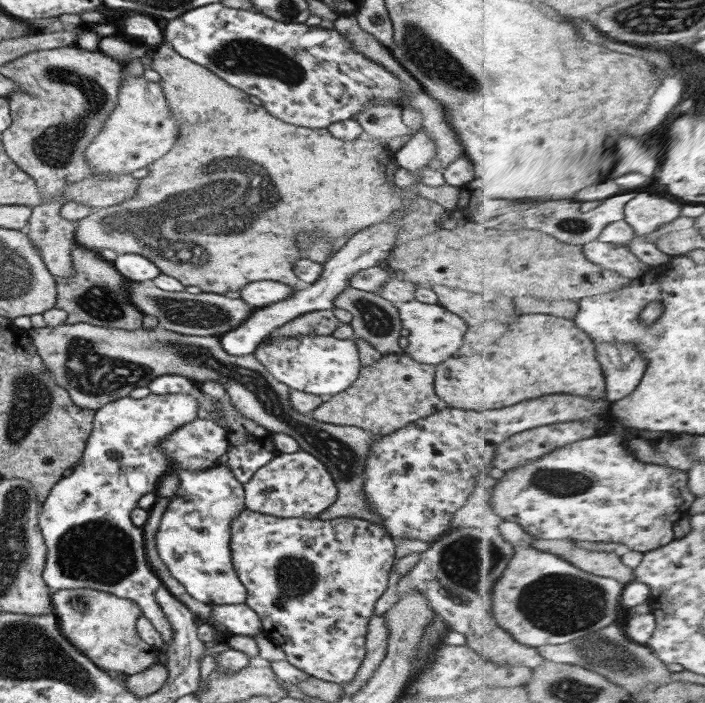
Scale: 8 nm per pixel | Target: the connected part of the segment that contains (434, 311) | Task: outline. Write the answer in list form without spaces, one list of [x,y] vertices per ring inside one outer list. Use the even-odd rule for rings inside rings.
[[[415,300],[398,304],[396,307],[401,327],[409,333],[407,334],[408,344],[403,354],[415,362],[433,366],[456,354],[464,340],[467,328],[464,320],[457,314],[438,305],[424,304]]]

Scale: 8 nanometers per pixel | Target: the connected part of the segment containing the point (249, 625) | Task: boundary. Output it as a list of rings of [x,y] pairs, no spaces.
[[[244,602],[238,605],[212,605],[209,624],[226,628],[227,634],[253,636],[261,632],[259,616]]]

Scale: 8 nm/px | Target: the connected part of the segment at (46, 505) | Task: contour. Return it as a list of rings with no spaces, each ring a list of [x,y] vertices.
[[[150,393],[146,398],[133,399],[129,396],[124,398],[116,399],[115,401],[109,402],[99,409],[94,411],[93,417],[93,428],[89,437],[87,437],[87,442],[82,452],[81,458],[72,466],[71,470],[68,471],[63,477],[61,477],[49,491],[45,501],[41,503],[38,509],[37,515],[37,526],[39,526],[39,533],[43,538],[43,543],[45,543],[46,555],[45,562],[43,563],[43,571],[41,571],[43,582],[47,588],[51,588],[51,592],[61,589],[74,589],[74,588],[86,588],[91,590],[99,590],[101,592],[108,592],[117,596],[117,598],[126,598],[127,600],[133,601],[138,605],[140,610],[143,612],[143,616],[149,620],[153,625],[153,628],[161,634],[161,645],[158,648],[165,648],[169,646],[169,641],[171,641],[171,628],[165,616],[163,616],[163,610],[157,606],[155,602],[155,589],[159,587],[160,580],[154,575],[153,571],[150,569],[146,563],[144,544],[142,538],[142,527],[133,526],[130,520],[131,510],[138,506],[138,500],[143,496],[143,494],[149,494],[149,492],[154,492],[155,488],[161,477],[169,474],[171,470],[171,465],[167,462],[167,455],[161,451],[159,447],[159,442],[163,438],[167,438],[167,434],[175,432],[179,426],[187,424],[192,420],[197,418],[195,413],[198,408],[197,397],[191,397],[185,394],[165,394],[157,395]]]

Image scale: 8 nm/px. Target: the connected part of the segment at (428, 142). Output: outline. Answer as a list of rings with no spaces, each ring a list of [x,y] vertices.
[[[420,128],[407,139],[407,142],[394,153],[393,156],[399,167],[409,170],[417,177],[416,183],[421,182],[419,171],[428,164],[431,158],[435,158],[435,144],[433,138],[425,134],[425,130]]]

